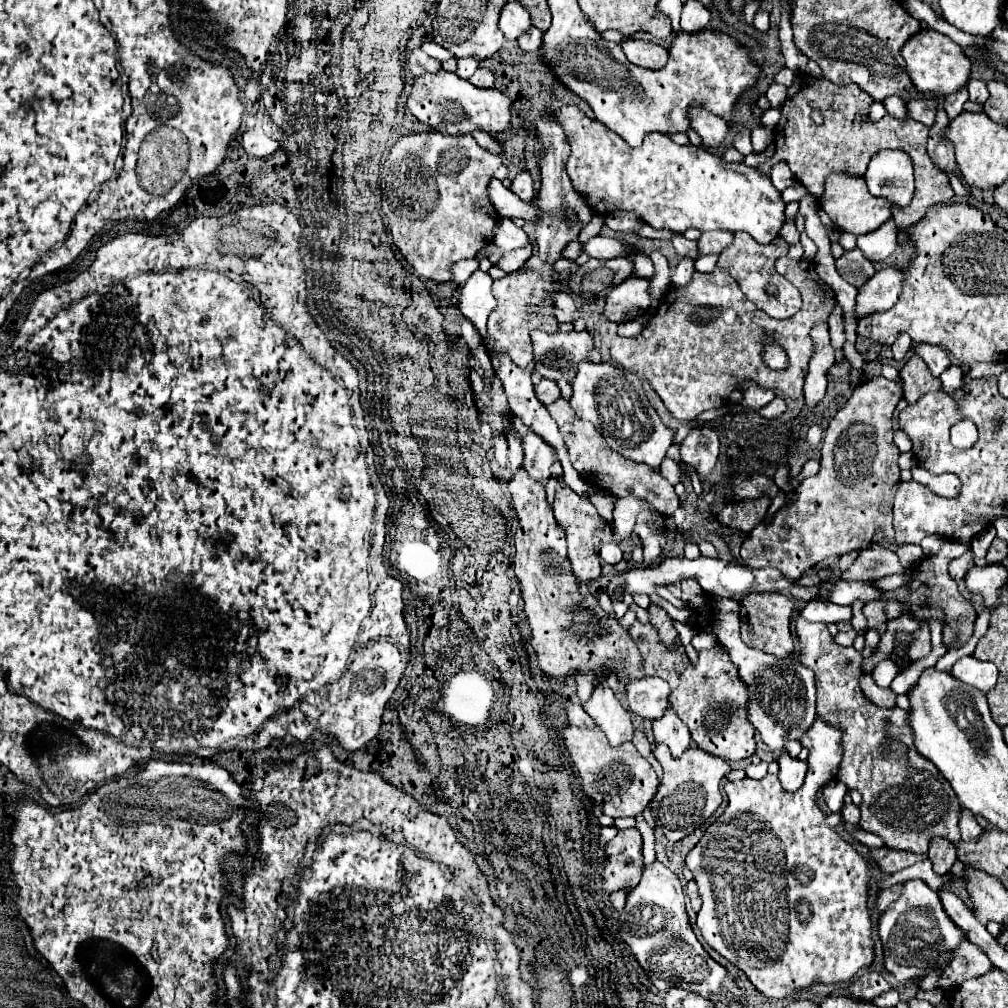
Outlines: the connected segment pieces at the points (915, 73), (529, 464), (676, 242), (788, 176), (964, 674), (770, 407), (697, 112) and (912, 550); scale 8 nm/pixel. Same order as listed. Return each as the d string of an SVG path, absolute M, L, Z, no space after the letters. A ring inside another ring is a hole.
M931 28L921 30L913 38L909 38L901 50L901 56L905 58L907 74L911 76L911 82L919 92L939 92L945 96L955 94L955 90L967 84L971 74L971 60L963 54L961 46Z
M531 430L523 436L523 450L525 450L525 460L523 460L525 470L533 478L541 476L541 480L547 480L551 476L549 468L555 460L555 450L551 450L551 446L547 446L547 442Z
M675 236L673 240L673 246L675 246L675 250L677 250L677 254L681 256L681 258L691 258L691 260L697 260L701 254L699 254L699 244L697 242L693 242L693 240L687 240L685 236Z
M785 160L777 162L777 164L771 168L771 180L773 180L775 188L781 190L781 192L795 182L795 176L793 176L793 172L789 170L789 166L787 166Z
M963 656L953 664L951 674L969 686L975 686L975 690L989 694L989 690L993 690L997 684L999 671L992 662L983 662L973 656Z
M775 398L775 400L769 402L765 408L761 408L759 414L765 416L765 418L779 418L779 416L785 412L785 408L787 408L785 400L783 400L783 398Z
M689 108L689 114L691 114L691 126L703 138L705 146L715 148L727 140L729 124L723 118L715 116L703 108Z
M903 544L897 548L897 556L905 568L911 568L917 562L921 562L925 554L923 554L923 548L917 544Z

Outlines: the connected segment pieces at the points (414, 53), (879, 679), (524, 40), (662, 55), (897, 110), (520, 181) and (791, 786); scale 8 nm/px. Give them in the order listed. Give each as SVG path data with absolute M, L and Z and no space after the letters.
M411 50L409 52L409 58L407 58L407 66L411 70L413 76L419 76L419 74L425 74L425 72L435 72L441 68L441 62L437 58L431 58L427 56L423 50Z
M887 658L887 660L881 660L881 662L873 668L871 676L873 676L873 680L877 682L877 686L887 688L887 686L893 682L893 678L897 676L897 672L899 672L897 662L891 660L891 658Z
M531 26L531 28L519 38L519 46L521 46L521 50L525 50L525 52L537 52L541 44L543 44L543 32L541 32L539 28L535 28L535 26Z
M629 38L629 40L621 42L621 46L623 46L623 52L629 58L629 62L643 66L643 68L663 68L667 62L667 56L669 56L667 48L647 42L647 40Z
M889 96L889 98L883 100L883 104L885 104L885 108L887 108L887 112L889 112L891 116L895 116L895 118L909 118L909 114L907 114L907 104L905 104L903 98L899 98L899 96Z
M525 170L525 172L521 172L521 174L517 174L515 176L515 180L513 180L513 184L511 184L511 190L517 194L517 196L521 196L523 200L533 200L535 198L535 182L533 182L533 178L531 178L531 174Z
M781 754L779 756L779 764L781 764L781 770L779 770L781 786L787 792L795 792L797 788L801 788L803 778L807 774L807 762L791 758L789 754Z

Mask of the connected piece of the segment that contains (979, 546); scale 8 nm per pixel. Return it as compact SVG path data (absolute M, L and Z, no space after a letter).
M989 526L986 530L975 536L971 542L971 550L975 557L984 558L993 539L996 537L996 530L993 526Z

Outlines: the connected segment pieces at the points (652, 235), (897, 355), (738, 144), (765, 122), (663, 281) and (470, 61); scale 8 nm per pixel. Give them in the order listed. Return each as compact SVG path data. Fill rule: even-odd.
M649 225L643 226L641 230L635 232L641 237L649 238L649 239L671 239L673 236L679 234L670 230L656 230L651 228Z
M899 334L893 348L893 360L903 360L911 348L911 338L907 338L907 334Z
M743 130L743 134L733 140L733 146L735 146L743 156L751 154L753 148L751 148L751 140L749 140L749 130Z
M769 108L769 110L767 110L763 116L761 116L761 126L765 126L765 128L773 130L773 128L777 126L779 116L781 116L781 112L779 112L777 108Z
M653 252L651 258L655 262L653 264L655 274L651 276L651 296L653 296L653 300L659 300L667 292L667 288L671 284L671 270L669 270L667 258L663 258L661 252Z
M459 58L457 60L457 76L461 76L461 78L469 78L477 68L479 68L477 58Z

